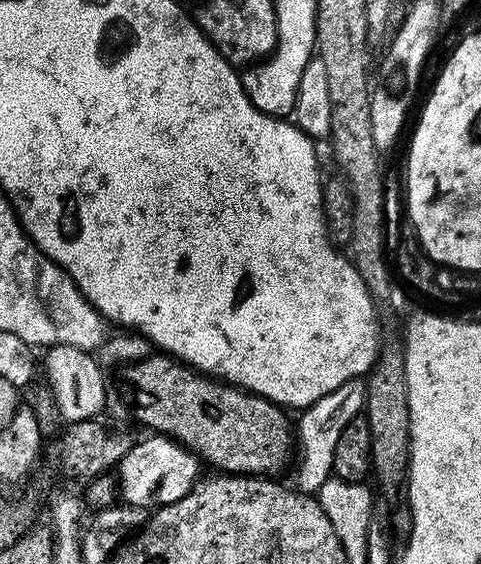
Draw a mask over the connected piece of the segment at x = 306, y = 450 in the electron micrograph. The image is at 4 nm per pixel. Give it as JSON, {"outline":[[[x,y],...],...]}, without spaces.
{"outline":[[[352,379],[336,388],[307,407],[301,414],[300,422],[296,424],[296,442],[300,464],[294,472],[293,487],[299,493],[317,493],[325,480],[332,476],[334,449],[342,431],[350,424],[350,420],[359,417],[365,409],[366,385],[361,379]]]}

